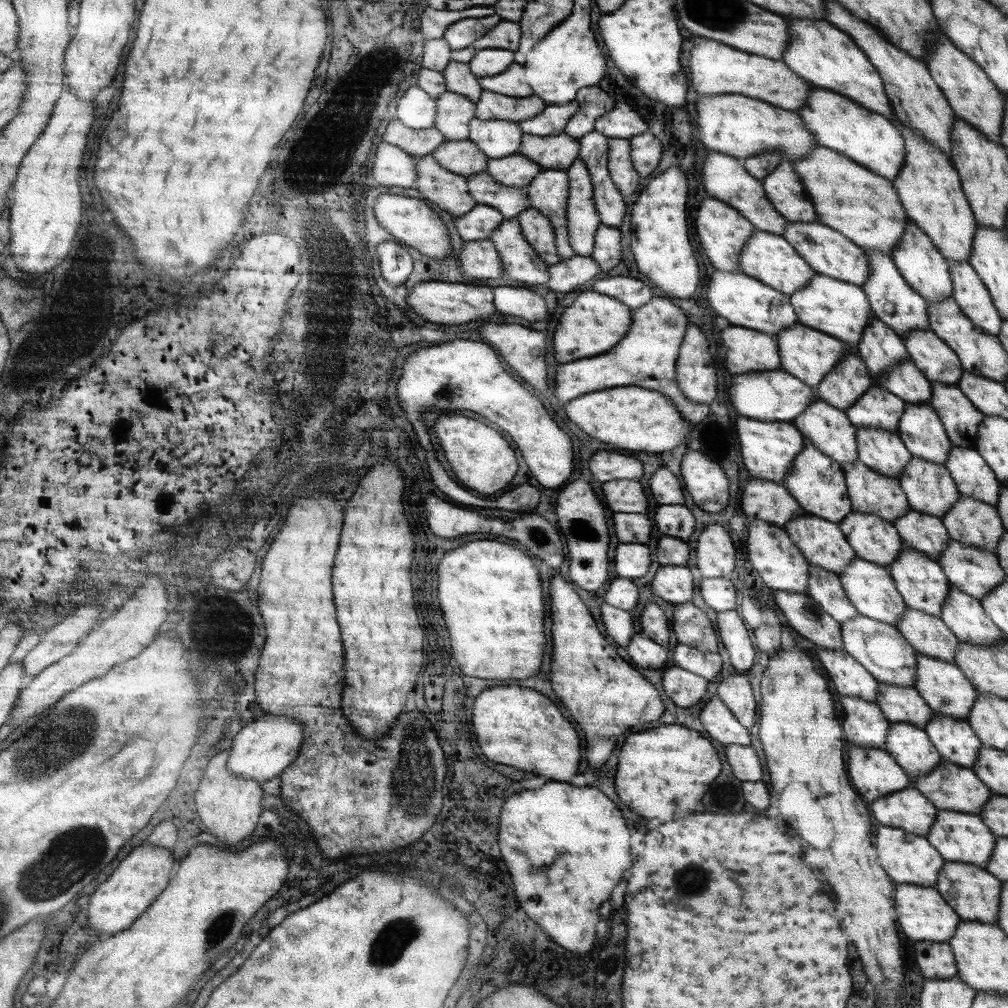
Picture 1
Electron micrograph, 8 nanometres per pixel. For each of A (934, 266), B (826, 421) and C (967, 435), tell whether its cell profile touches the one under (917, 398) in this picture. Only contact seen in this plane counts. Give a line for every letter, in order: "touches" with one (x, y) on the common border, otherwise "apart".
A: apart
B: apart
C: touches (931, 393)

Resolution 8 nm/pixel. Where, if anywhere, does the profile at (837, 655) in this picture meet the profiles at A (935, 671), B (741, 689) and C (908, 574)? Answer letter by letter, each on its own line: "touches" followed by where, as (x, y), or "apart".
A: apart
B: apart
C: apart

